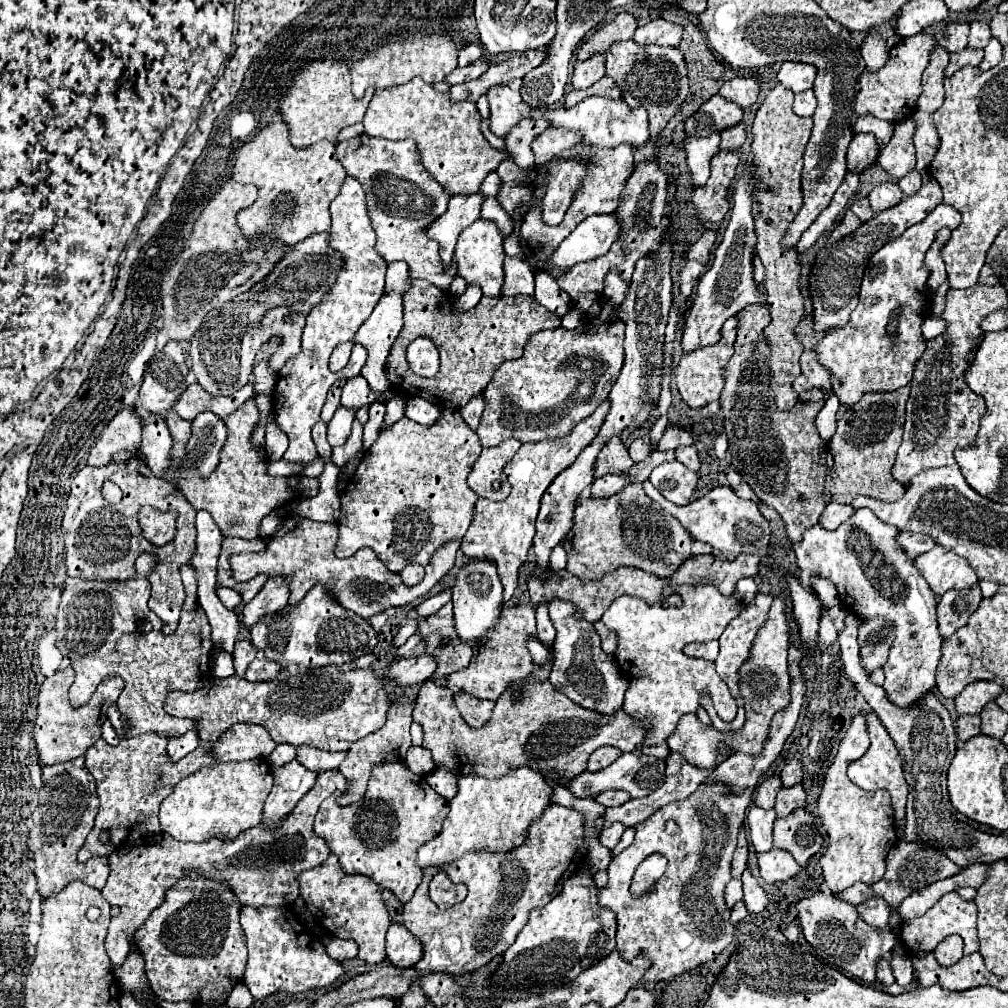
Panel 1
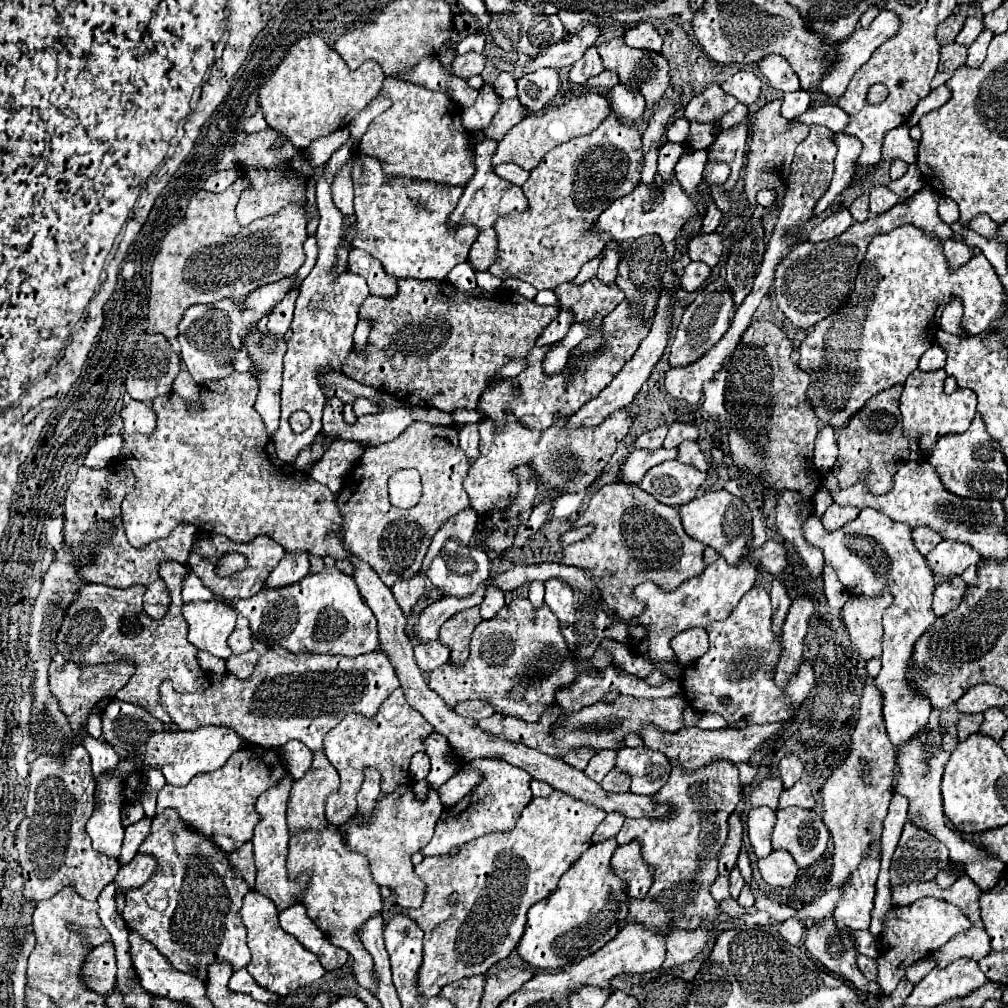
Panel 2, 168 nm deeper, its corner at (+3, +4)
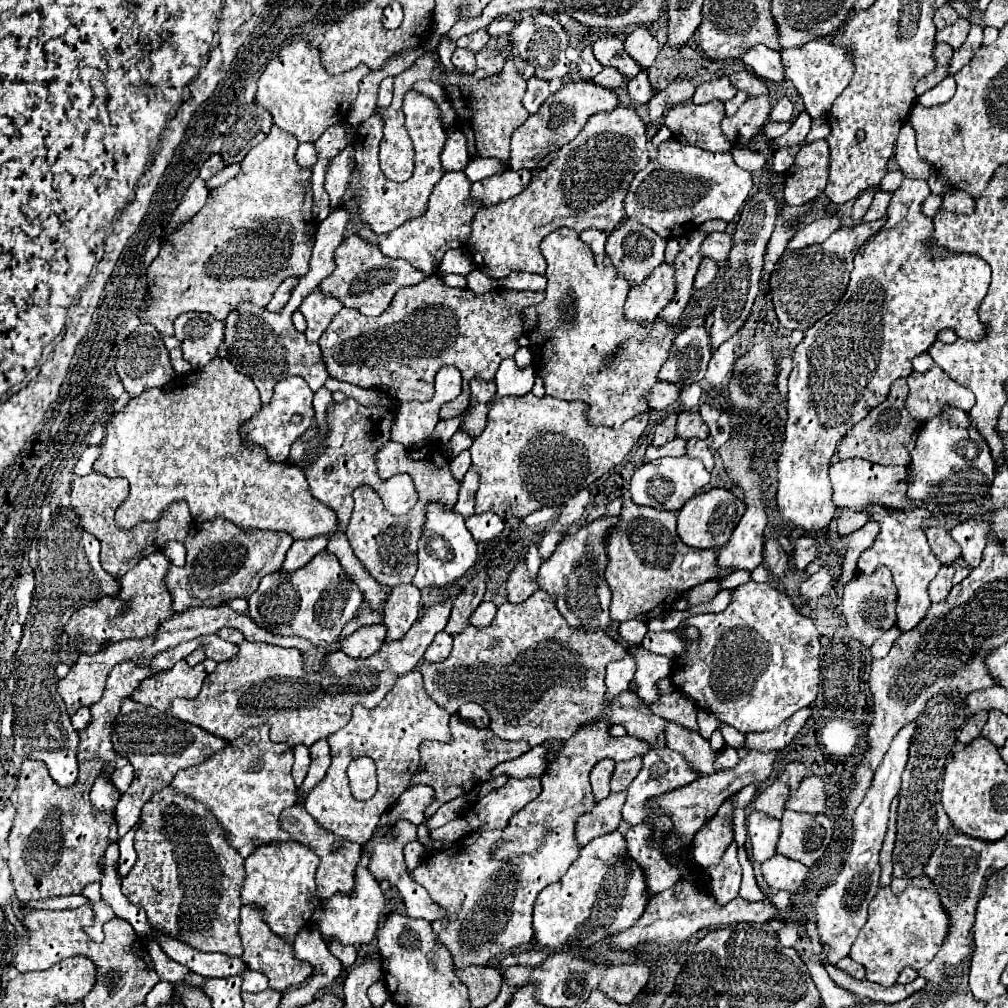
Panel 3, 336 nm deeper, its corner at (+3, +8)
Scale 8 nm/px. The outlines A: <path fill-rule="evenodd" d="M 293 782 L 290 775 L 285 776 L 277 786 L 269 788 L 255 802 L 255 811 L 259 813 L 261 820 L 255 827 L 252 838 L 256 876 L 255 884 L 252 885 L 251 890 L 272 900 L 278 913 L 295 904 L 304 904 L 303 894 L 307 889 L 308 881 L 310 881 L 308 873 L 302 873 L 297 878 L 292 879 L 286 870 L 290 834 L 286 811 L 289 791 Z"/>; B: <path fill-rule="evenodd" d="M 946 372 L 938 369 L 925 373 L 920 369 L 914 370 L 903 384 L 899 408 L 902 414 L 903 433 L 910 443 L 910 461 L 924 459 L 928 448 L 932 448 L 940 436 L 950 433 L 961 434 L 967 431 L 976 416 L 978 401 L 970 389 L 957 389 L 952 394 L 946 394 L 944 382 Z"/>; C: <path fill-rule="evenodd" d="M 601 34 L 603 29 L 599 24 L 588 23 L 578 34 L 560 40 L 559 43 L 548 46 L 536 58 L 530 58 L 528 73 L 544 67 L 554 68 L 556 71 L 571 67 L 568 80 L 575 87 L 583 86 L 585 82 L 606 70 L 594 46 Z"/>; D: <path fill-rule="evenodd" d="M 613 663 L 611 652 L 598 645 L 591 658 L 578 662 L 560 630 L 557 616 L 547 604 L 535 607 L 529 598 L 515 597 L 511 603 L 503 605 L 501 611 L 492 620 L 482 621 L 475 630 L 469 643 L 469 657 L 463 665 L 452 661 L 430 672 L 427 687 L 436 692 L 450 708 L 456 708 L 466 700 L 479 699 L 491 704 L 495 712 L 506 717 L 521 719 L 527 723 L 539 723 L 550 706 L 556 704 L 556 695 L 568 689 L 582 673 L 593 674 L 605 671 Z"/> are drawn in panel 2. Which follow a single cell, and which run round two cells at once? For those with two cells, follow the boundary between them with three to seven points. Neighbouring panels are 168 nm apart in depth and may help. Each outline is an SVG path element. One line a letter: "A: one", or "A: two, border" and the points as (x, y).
A: one
B: one
C: two, border (593, 46), (591, 45), (576, 62), (569, 66)
D: one

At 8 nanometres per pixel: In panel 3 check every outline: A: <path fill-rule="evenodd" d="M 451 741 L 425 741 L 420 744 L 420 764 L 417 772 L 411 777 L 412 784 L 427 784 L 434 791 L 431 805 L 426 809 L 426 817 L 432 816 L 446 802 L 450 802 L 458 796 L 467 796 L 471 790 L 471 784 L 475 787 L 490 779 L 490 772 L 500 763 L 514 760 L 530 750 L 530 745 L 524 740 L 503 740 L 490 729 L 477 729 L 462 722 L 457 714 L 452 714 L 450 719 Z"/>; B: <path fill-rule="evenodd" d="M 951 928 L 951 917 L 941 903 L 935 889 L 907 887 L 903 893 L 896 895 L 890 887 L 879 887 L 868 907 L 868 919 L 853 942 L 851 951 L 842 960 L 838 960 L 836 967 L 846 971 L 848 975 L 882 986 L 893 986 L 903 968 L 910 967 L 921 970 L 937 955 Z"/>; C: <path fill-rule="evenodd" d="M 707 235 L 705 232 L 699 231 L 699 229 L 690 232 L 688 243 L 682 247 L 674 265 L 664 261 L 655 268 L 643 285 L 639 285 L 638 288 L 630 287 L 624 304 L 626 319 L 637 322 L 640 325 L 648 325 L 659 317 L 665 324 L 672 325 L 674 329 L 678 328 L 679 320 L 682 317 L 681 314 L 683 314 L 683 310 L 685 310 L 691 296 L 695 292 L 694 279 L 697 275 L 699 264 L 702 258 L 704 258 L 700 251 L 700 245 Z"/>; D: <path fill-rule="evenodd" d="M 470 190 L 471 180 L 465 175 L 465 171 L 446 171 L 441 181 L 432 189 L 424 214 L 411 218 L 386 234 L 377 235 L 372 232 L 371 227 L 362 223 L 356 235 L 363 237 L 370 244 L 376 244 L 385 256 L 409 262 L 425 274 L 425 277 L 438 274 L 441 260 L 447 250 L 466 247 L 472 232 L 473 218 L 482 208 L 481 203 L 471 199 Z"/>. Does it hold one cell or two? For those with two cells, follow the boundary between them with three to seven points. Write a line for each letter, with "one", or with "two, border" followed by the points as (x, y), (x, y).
A: one
B: two, border (848, 955), (864, 969), (865, 974), (863, 977)
C: two, border (674, 265), (674, 294), (658, 313), (658, 316)
D: one

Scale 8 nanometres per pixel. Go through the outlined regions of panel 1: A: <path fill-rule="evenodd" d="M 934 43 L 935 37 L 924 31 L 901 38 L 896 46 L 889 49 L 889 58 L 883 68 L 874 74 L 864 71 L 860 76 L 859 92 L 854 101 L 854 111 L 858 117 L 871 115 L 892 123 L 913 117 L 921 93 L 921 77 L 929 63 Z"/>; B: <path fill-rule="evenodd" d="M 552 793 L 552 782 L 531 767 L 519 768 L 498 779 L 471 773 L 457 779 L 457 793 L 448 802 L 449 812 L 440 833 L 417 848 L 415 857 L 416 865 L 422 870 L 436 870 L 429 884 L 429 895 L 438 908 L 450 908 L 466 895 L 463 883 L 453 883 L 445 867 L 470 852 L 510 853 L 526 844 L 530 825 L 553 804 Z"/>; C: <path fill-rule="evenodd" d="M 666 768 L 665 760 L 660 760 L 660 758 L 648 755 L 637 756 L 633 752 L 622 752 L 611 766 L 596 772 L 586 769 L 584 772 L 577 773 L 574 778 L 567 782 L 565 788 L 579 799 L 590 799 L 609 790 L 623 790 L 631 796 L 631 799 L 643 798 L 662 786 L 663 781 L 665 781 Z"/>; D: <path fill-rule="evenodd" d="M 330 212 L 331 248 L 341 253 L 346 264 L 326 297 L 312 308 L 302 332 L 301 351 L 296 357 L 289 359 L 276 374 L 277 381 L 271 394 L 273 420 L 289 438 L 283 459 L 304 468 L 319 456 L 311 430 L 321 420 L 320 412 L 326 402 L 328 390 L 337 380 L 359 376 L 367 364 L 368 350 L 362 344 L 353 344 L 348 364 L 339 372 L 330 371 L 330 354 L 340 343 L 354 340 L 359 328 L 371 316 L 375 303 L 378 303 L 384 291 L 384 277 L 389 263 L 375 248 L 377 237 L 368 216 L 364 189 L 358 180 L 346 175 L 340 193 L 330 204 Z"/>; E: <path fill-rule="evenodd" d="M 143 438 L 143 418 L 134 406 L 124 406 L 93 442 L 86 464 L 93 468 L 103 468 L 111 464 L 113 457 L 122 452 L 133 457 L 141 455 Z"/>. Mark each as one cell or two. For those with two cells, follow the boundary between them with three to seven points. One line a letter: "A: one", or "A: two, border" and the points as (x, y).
A: one
B: one
C: one
D: one
E: one

